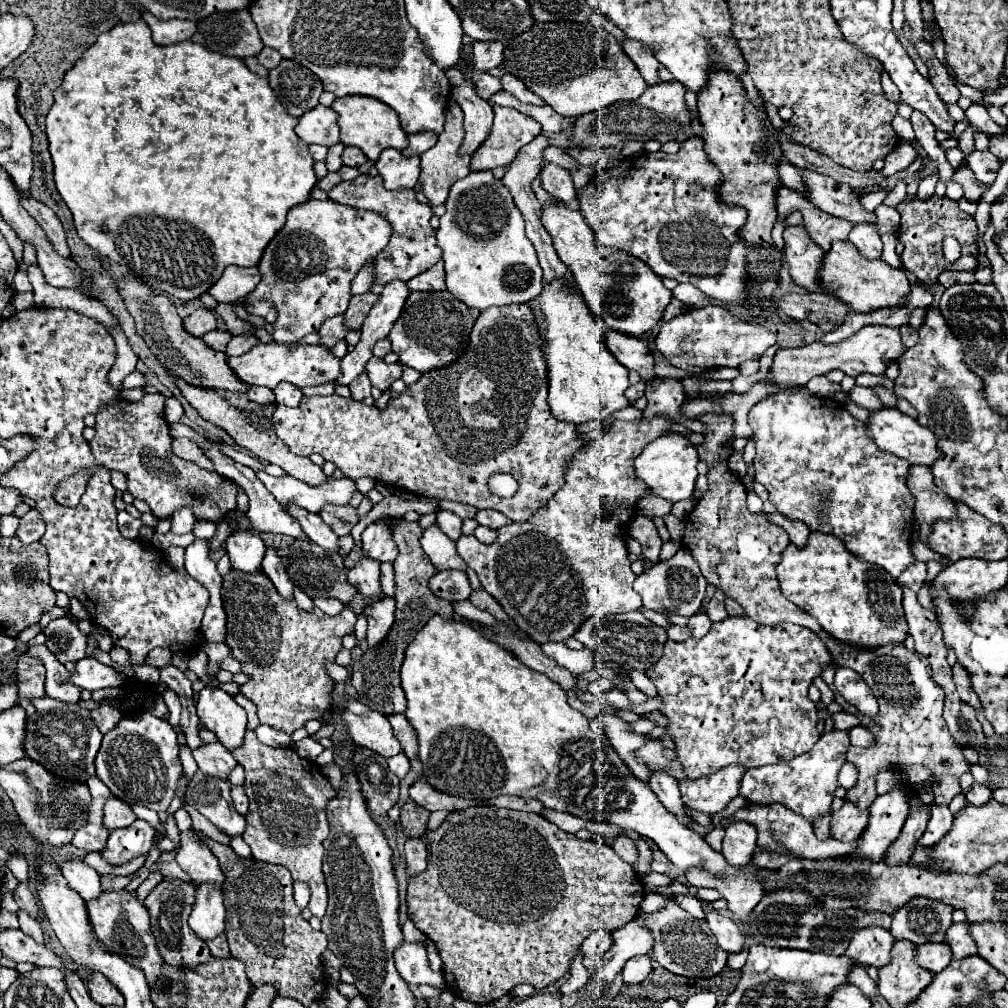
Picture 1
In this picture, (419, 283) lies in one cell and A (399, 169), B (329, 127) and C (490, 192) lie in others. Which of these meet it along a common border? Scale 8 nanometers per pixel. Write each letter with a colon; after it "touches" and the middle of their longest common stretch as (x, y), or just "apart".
A: apart
B: apart
C: touches (444, 273)

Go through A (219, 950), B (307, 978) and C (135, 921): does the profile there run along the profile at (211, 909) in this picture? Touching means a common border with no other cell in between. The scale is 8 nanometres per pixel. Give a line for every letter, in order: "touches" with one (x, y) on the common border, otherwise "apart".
A: touches (215, 937)
B: touches (225, 909)
C: apart

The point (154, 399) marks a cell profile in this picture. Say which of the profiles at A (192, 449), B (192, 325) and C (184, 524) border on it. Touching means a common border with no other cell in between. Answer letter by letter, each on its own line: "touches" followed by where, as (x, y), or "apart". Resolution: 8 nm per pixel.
A: touches (198, 465)
B: apart
C: touches (188, 508)

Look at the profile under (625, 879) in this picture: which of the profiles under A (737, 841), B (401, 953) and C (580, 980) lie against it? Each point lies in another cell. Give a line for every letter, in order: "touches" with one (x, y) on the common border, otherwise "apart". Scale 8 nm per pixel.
A: apart
B: touches (444, 979)
C: touches (571, 959)

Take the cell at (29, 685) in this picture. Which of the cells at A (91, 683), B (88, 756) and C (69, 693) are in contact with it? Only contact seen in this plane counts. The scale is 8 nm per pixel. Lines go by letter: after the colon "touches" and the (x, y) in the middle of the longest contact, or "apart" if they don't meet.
A: apart
B: touches (35, 706)
C: touches (43, 667)

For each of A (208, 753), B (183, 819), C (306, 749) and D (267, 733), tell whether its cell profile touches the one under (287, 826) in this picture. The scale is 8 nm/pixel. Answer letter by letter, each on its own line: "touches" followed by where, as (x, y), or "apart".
A: touches (233, 757)
B: apart
C: touches (299, 755)
D: touches (267, 744)

